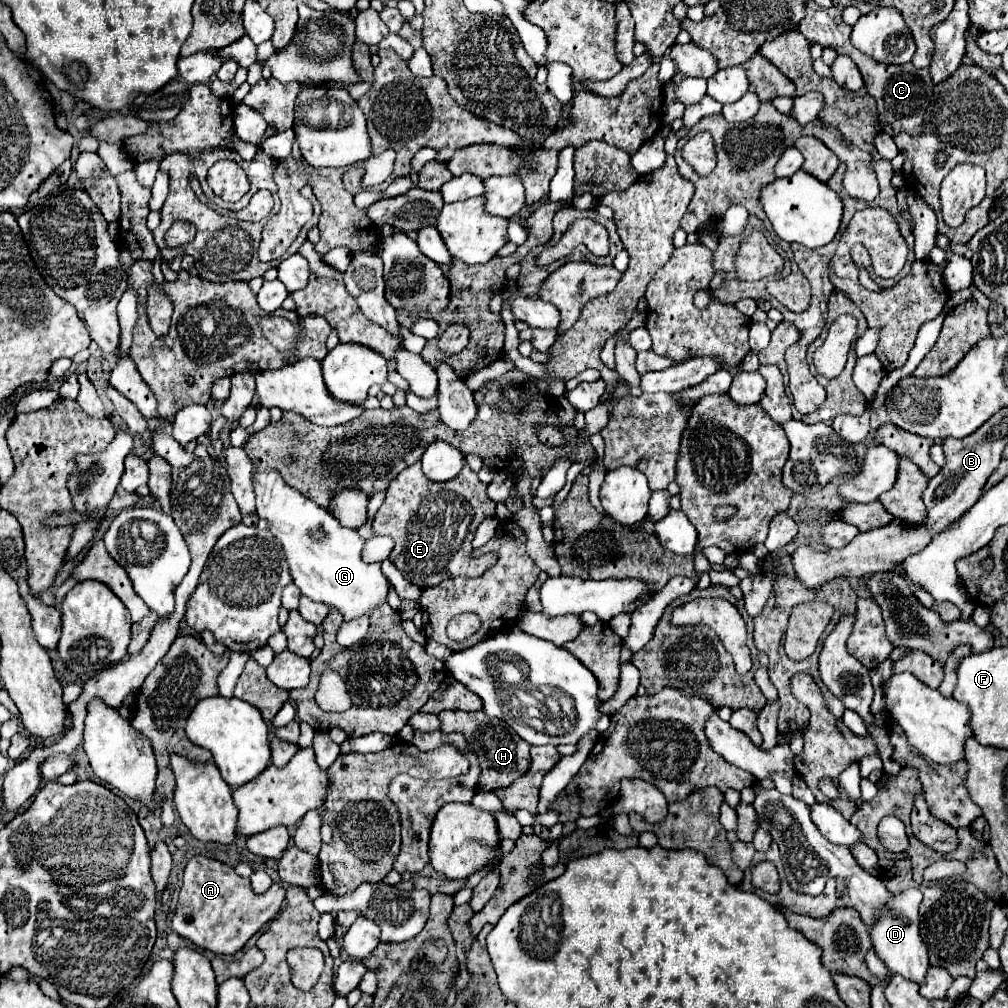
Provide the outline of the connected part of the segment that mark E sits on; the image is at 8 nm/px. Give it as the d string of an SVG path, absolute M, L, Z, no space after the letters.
M416 462L388 486L386 500L374 516L372 530L376 536L386 534L394 538L396 546L390 560L402 576L420 588L428 588L450 578L456 566L464 558L470 558L474 532L482 520L494 516L494 510L496 504L488 498L486 484L468 466L450 482L432 482L422 474L420 462Z

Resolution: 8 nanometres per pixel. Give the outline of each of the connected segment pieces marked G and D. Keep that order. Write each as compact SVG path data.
M252 470L252 486L256 494L256 512L260 518L268 522L268 530L272 530L272 536L276 536L276 540L282 544L294 584L302 590L304 596L316 602L324 602L326 606L338 608L346 620L368 614L388 598L388 580L384 578L380 564L364 564L360 560L364 540L358 536L356 530L340 526L340 522L334 516L330 516L330 512L326 512L316 502L304 498L304 494L288 486L276 470Z
M910 888L900 894L894 894L892 904L888 904L888 912L884 912L880 920L872 924L872 930L870 930L872 946L876 954L880 956L880 960L884 960L884 964L890 968L890 972L898 972L900 976L914 980L918 984L924 980L926 970L928 970L928 950L924 948L922 936L918 932L920 902L922 902L922 892L918 888Z

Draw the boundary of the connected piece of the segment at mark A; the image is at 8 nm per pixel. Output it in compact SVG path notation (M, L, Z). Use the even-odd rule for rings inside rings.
M194 856L186 864L184 884L174 916L174 930L184 930L184 938L194 942L198 948L214 954L236 954L280 912L284 894L286 890L280 884L272 884L264 894L254 894L250 880L238 876L234 868L208 856Z

